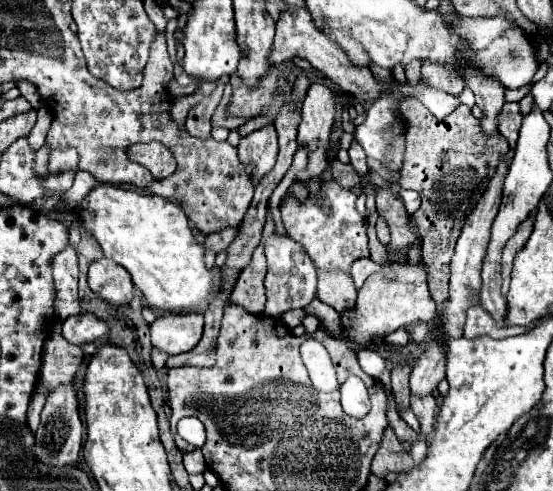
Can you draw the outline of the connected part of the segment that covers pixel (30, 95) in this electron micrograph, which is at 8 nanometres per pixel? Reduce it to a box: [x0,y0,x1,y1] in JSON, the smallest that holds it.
[16,81,42,111]

